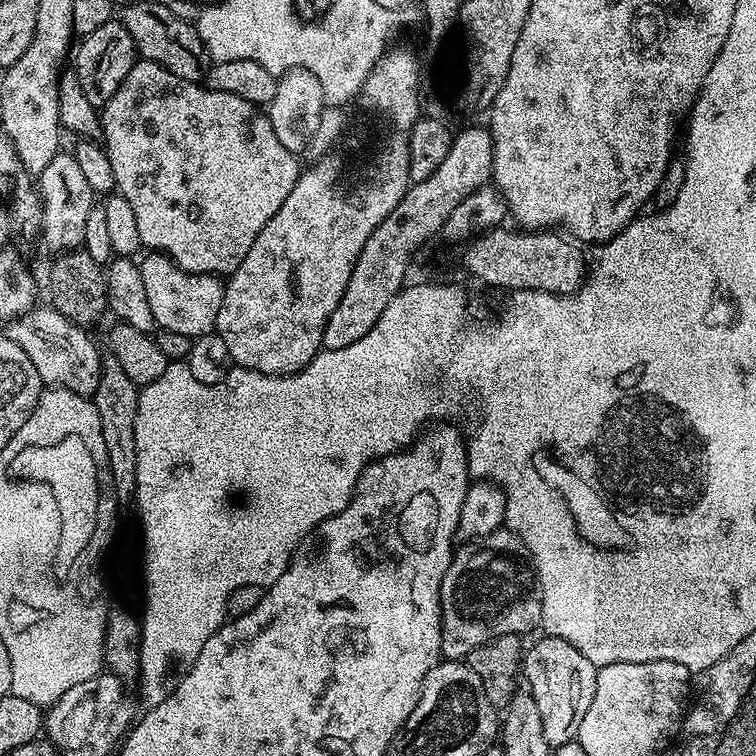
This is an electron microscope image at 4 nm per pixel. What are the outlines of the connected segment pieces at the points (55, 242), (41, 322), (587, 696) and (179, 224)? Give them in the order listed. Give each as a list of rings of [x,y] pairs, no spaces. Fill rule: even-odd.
[[[61,150],[54,158],[50,158],[50,166],[46,166],[46,170],[42,170],[38,177],[38,191],[42,205],[40,226],[45,246],[52,254],[79,249],[86,234],[86,214],[90,214],[94,206],[94,193],[71,151]]]
[[[33,306],[26,315],[7,321],[3,325],[2,335],[26,350],[26,358],[34,362],[41,385],[65,388],[79,396],[95,397],[102,352],[96,349],[95,342],[88,337],[89,333],[70,322],[70,318],[58,314],[58,310],[51,306],[40,307]]]
[[[541,635],[541,640],[536,640],[525,651],[522,661],[522,676],[526,681],[526,687],[532,692],[534,702],[538,702],[538,715],[542,717],[542,732],[546,734],[548,745],[554,750],[563,744],[573,743],[580,735],[582,718],[586,718],[586,710],[590,710],[590,702],[594,702],[594,690],[596,689],[597,665],[590,662],[579,650],[574,650],[570,642],[566,642],[557,636]]]
[[[143,58],[137,59],[130,74],[126,74],[122,86],[118,86],[118,90],[114,90],[112,97],[102,105],[100,131],[104,153],[110,158],[110,166],[114,170],[115,191],[123,196],[134,210],[141,245],[153,252],[163,252],[181,270],[199,276],[227,278],[234,270],[238,270],[238,266],[242,266],[242,258],[250,254],[254,238],[258,238],[258,234],[262,234],[262,226],[266,226],[266,222],[270,222],[270,218],[278,214],[278,206],[286,202],[286,194],[294,190],[294,182],[298,182],[302,171],[298,156],[278,142],[267,115],[257,105],[246,102],[246,98],[238,98],[238,94],[222,94],[222,90],[210,90],[203,83],[178,78],[170,74],[170,70]]]

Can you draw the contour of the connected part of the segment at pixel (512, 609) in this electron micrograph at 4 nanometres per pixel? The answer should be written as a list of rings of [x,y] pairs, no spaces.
[[[505,526],[494,530],[494,534],[486,534],[486,538],[465,543],[463,547],[458,556],[464,559],[464,564],[453,562],[440,587],[440,655],[445,660],[464,660],[475,648],[494,638],[520,636],[540,623],[541,590],[535,567],[527,559],[520,560],[520,555],[523,557],[526,552],[520,535]]]

